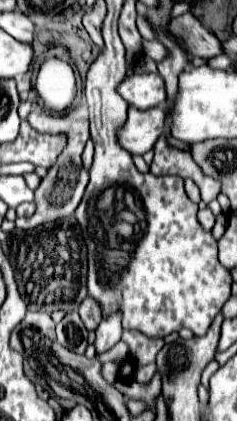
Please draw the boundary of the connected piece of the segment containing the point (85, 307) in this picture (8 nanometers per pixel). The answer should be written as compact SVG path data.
M86 297L86 299L82 301L82 305L80 305L80 317L82 317L82 323L84 323L84 327L86 327L88 331L96 331L96 327L98 327L100 321L102 321L100 305L98 305L94 299Z

